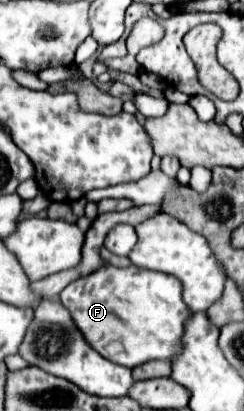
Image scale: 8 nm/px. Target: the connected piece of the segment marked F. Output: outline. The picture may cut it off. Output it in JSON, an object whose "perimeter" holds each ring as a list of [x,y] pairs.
{"perimeter":[[[104,266],[104,270],[96,270],[96,274],[66,286],[60,292],[60,302],[70,310],[84,340],[106,360],[126,368],[178,356],[182,352],[184,326],[194,314],[182,300],[182,284],[178,278],[136,266]]]}

